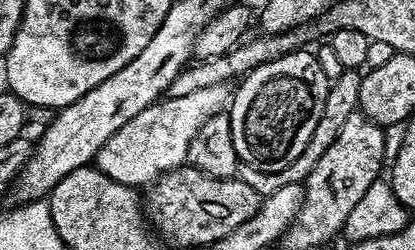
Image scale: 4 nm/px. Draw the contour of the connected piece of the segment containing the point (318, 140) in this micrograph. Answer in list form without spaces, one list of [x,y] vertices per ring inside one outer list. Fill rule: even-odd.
[[[345,70],[341,74],[341,78],[330,81],[325,98],[325,110],[323,116],[317,122],[317,130],[313,130],[313,138],[309,138],[309,146],[305,146],[305,150],[301,150],[301,155],[293,162],[289,162],[289,166],[285,166],[285,170],[262,172],[253,166],[240,163],[237,173],[238,179],[244,180],[249,186],[253,186],[253,190],[257,190],[260,197],[263,198],[271,196],[273,190],[281,190],[281,186],[303,184],[307,175],[313,170],[313,166],[317,166],[317,162],[321,162],[325,150],[329,150],[329,146],[333,146],[333,142],[337,142],[337,134],[341,134],[341,126],[345,126],[349,114],[353,114],[358,109],[362,81],[362,75],[355,70]]]

